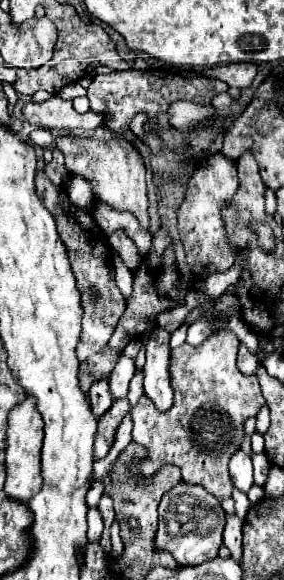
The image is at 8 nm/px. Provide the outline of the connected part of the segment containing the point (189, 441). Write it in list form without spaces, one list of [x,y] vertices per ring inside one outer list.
[[[224,330],[224,332],[216,332],[214,336],[210,336],[198,348],[194,348],[190,344],[182,344],[182,346],[174,348],[172,364],[170,364],[170,372],[172,372],[172,378],[174,378],[174,404],[172,404],[172,408],[166,410],[166,412],[158,412],[154,408],[154,404],[140,404],[140,406],[144,406],[144,416],[140,414],[140,430],[136,428],[136,424],[138,424],[136,408],[130,410],[130,416],[132,416],[132,422],[134,422],[132,438],[136,440],[136,444],[140,444],[148,450],[146,472],[154,474],[164,464],[176,464],[182,470],[184,482],[204,486],[218,500],[230,498],[230,492],[234,490],[234,484],[228,476],[230,456],[234,456],[234,452],[238,452],[240,446],[242,446],[242,440],[246,436],[244,434],[244,422],[250,416],[256,416],[260,406],[264,404],[256,376],[254,374],[244,376],[236,366],[238,344],[240,344],[240,340],[232,332]]]

